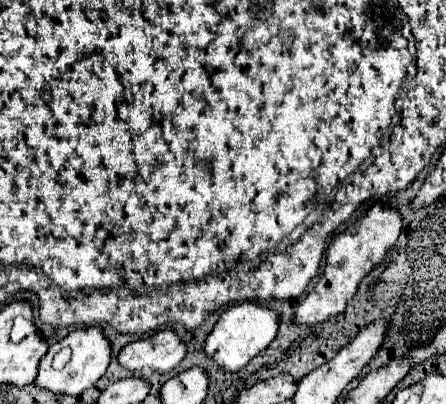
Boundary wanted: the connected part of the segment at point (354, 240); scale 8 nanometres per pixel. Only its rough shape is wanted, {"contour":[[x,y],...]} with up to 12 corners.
{"contour":[[377,202],[327,248],[321,280],[295,308],[315,326],[355,296],[399,238],[397,208]]}

